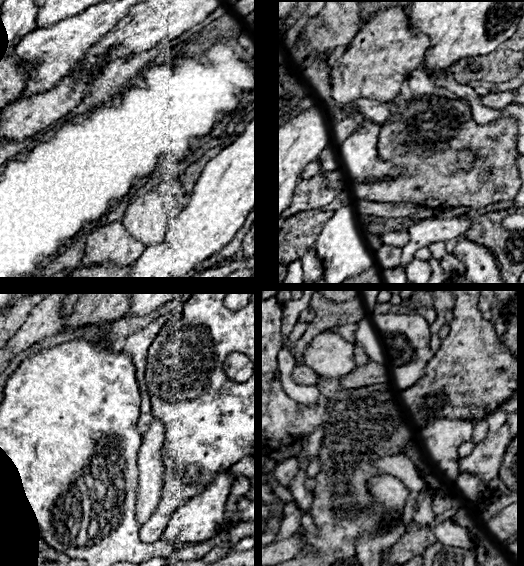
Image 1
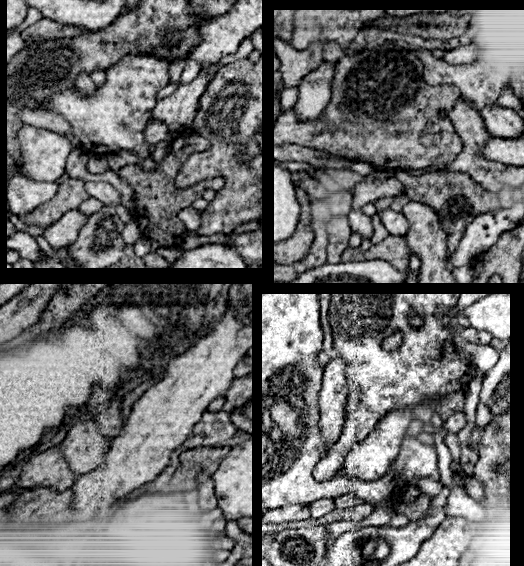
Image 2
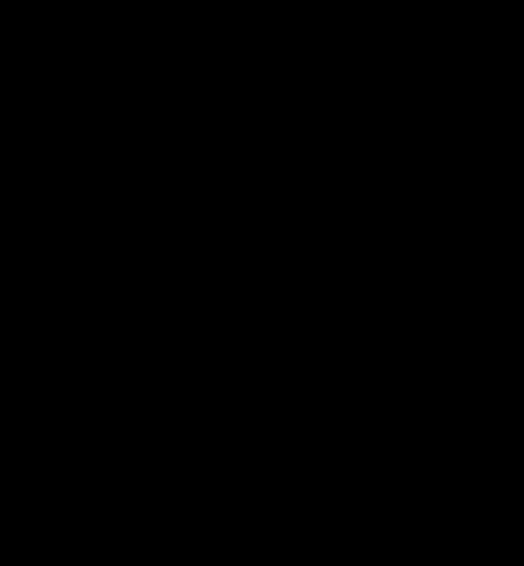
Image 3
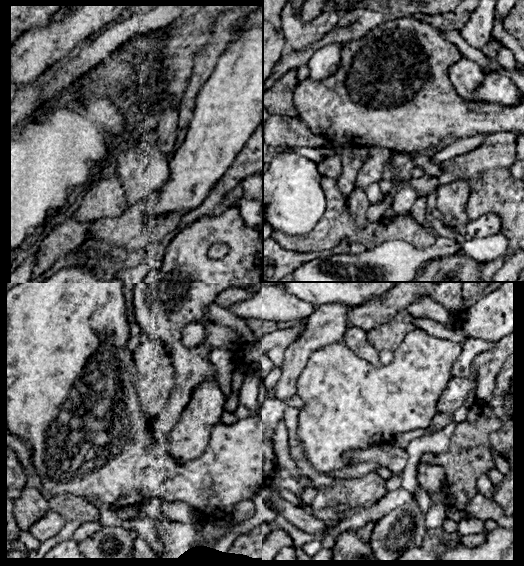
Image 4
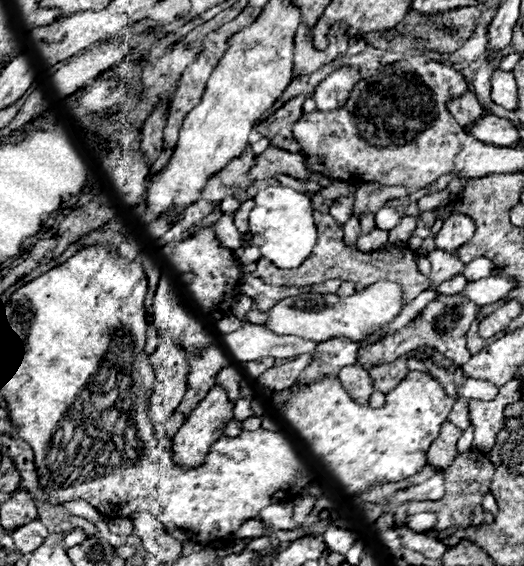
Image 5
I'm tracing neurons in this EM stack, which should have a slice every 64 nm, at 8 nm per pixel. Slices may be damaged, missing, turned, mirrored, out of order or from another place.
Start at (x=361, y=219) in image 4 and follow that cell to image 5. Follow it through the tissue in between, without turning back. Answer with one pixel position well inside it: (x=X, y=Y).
(x=352, y=230)

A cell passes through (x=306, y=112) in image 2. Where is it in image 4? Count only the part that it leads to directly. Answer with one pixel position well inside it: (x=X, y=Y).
(x=325, y=62)

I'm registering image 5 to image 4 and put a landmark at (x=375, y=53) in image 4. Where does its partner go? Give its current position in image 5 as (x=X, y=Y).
(x=380, y=91)

